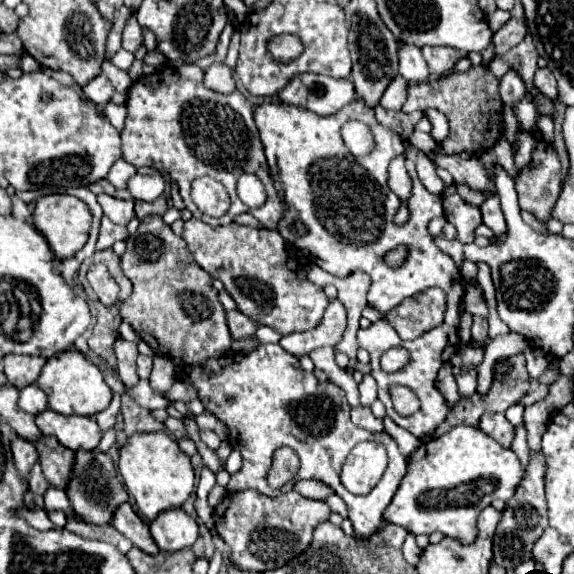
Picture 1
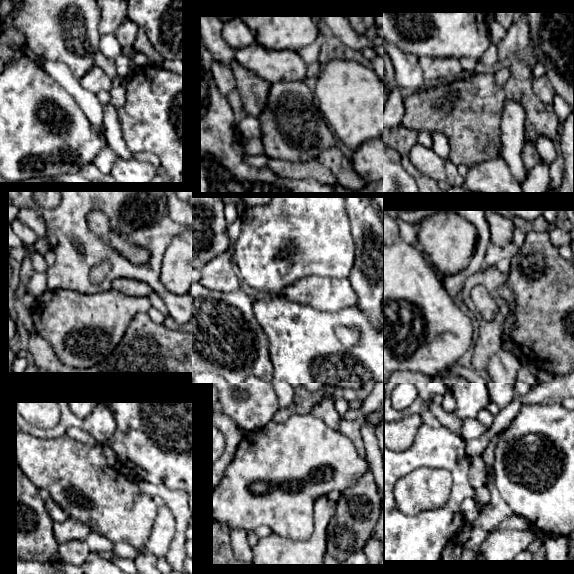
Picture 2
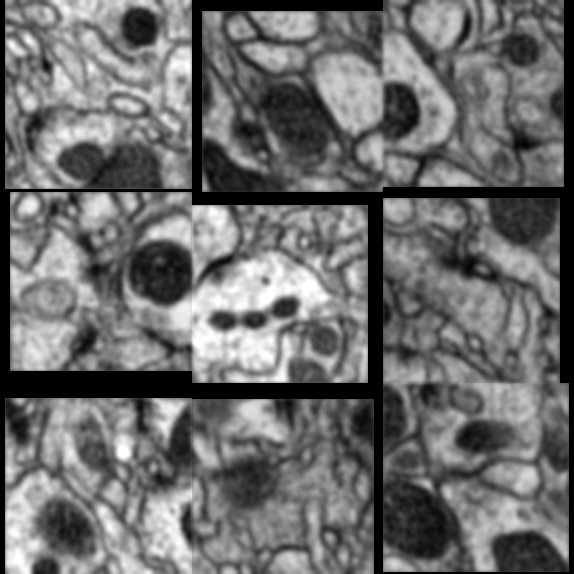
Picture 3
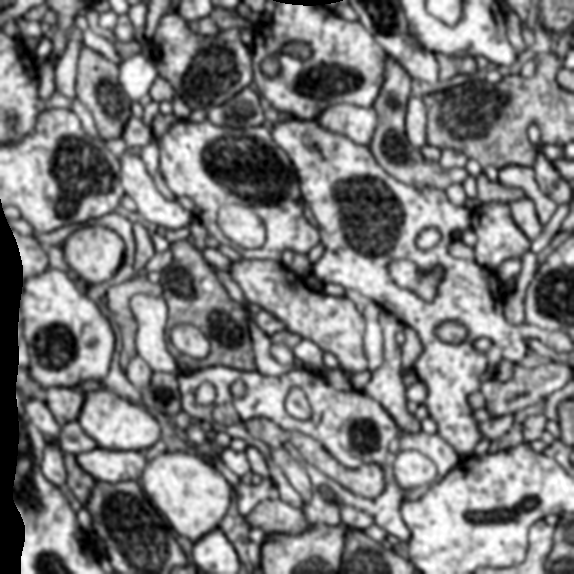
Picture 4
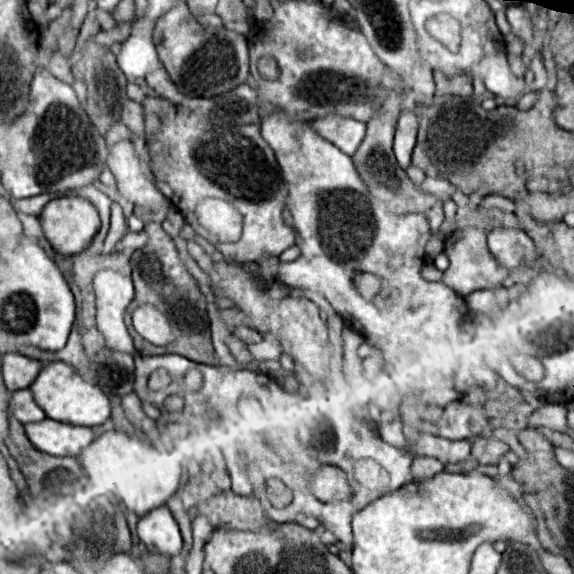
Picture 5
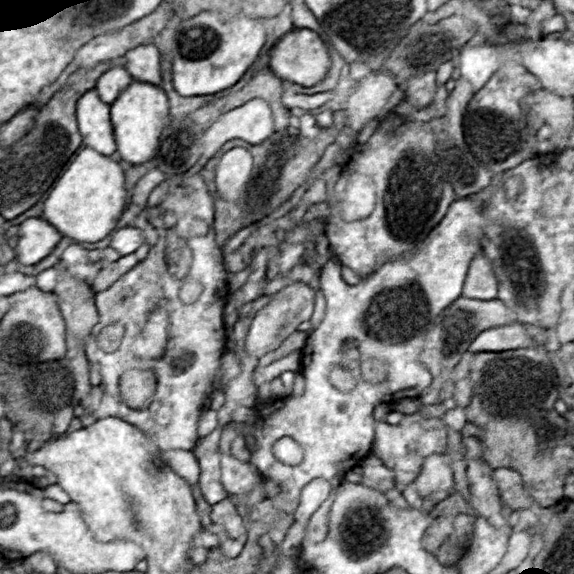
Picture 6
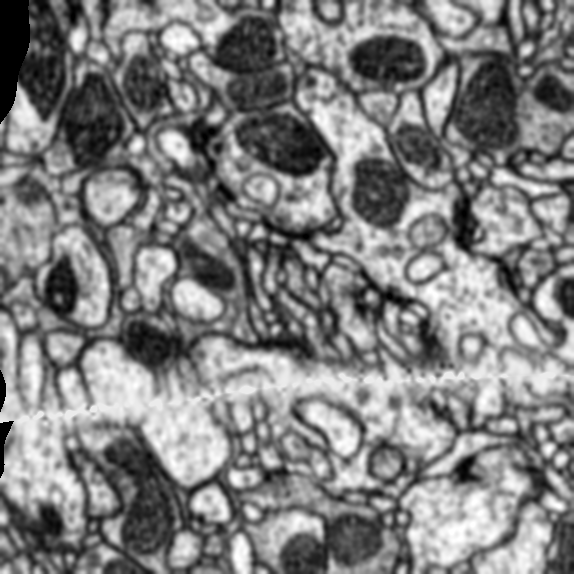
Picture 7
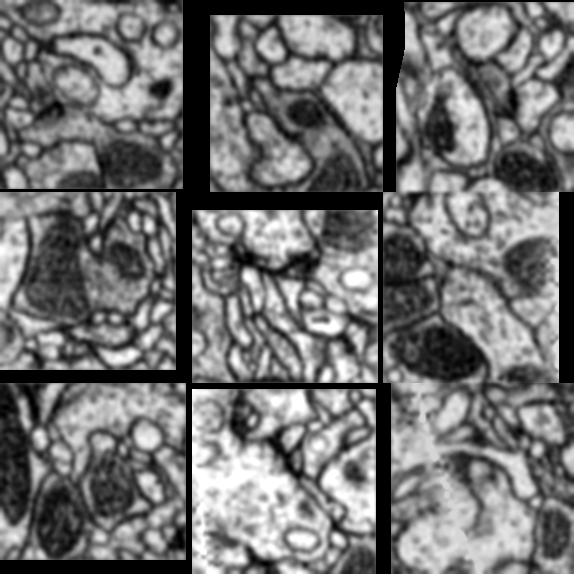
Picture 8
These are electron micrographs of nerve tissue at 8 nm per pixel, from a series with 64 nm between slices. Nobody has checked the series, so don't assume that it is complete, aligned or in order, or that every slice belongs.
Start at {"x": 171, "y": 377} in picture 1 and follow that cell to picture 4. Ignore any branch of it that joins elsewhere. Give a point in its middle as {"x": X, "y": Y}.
{"x": 195, "y": 434}

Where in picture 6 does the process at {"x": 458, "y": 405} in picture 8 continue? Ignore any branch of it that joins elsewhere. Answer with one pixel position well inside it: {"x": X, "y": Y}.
{"x": 238, "y": 480}

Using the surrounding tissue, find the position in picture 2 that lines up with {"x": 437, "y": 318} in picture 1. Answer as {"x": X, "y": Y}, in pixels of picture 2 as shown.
{"x": 439, "y": 495}

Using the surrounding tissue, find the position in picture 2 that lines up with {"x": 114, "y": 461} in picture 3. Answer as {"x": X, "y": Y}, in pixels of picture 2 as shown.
{"x": 99, "y": 53}

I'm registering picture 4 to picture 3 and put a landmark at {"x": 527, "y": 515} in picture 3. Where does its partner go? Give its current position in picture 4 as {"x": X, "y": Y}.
{"x": 363, "y": 158}

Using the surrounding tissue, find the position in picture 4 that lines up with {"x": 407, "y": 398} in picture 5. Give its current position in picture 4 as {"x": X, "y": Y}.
{"x": 443, "y": 387}

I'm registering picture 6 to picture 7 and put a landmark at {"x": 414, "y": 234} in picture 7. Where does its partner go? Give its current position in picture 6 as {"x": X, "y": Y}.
{"x": 369, "y": 358}

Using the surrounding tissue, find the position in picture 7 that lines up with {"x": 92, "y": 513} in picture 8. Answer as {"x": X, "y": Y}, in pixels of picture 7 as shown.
{"x": 125, "y": 117}

